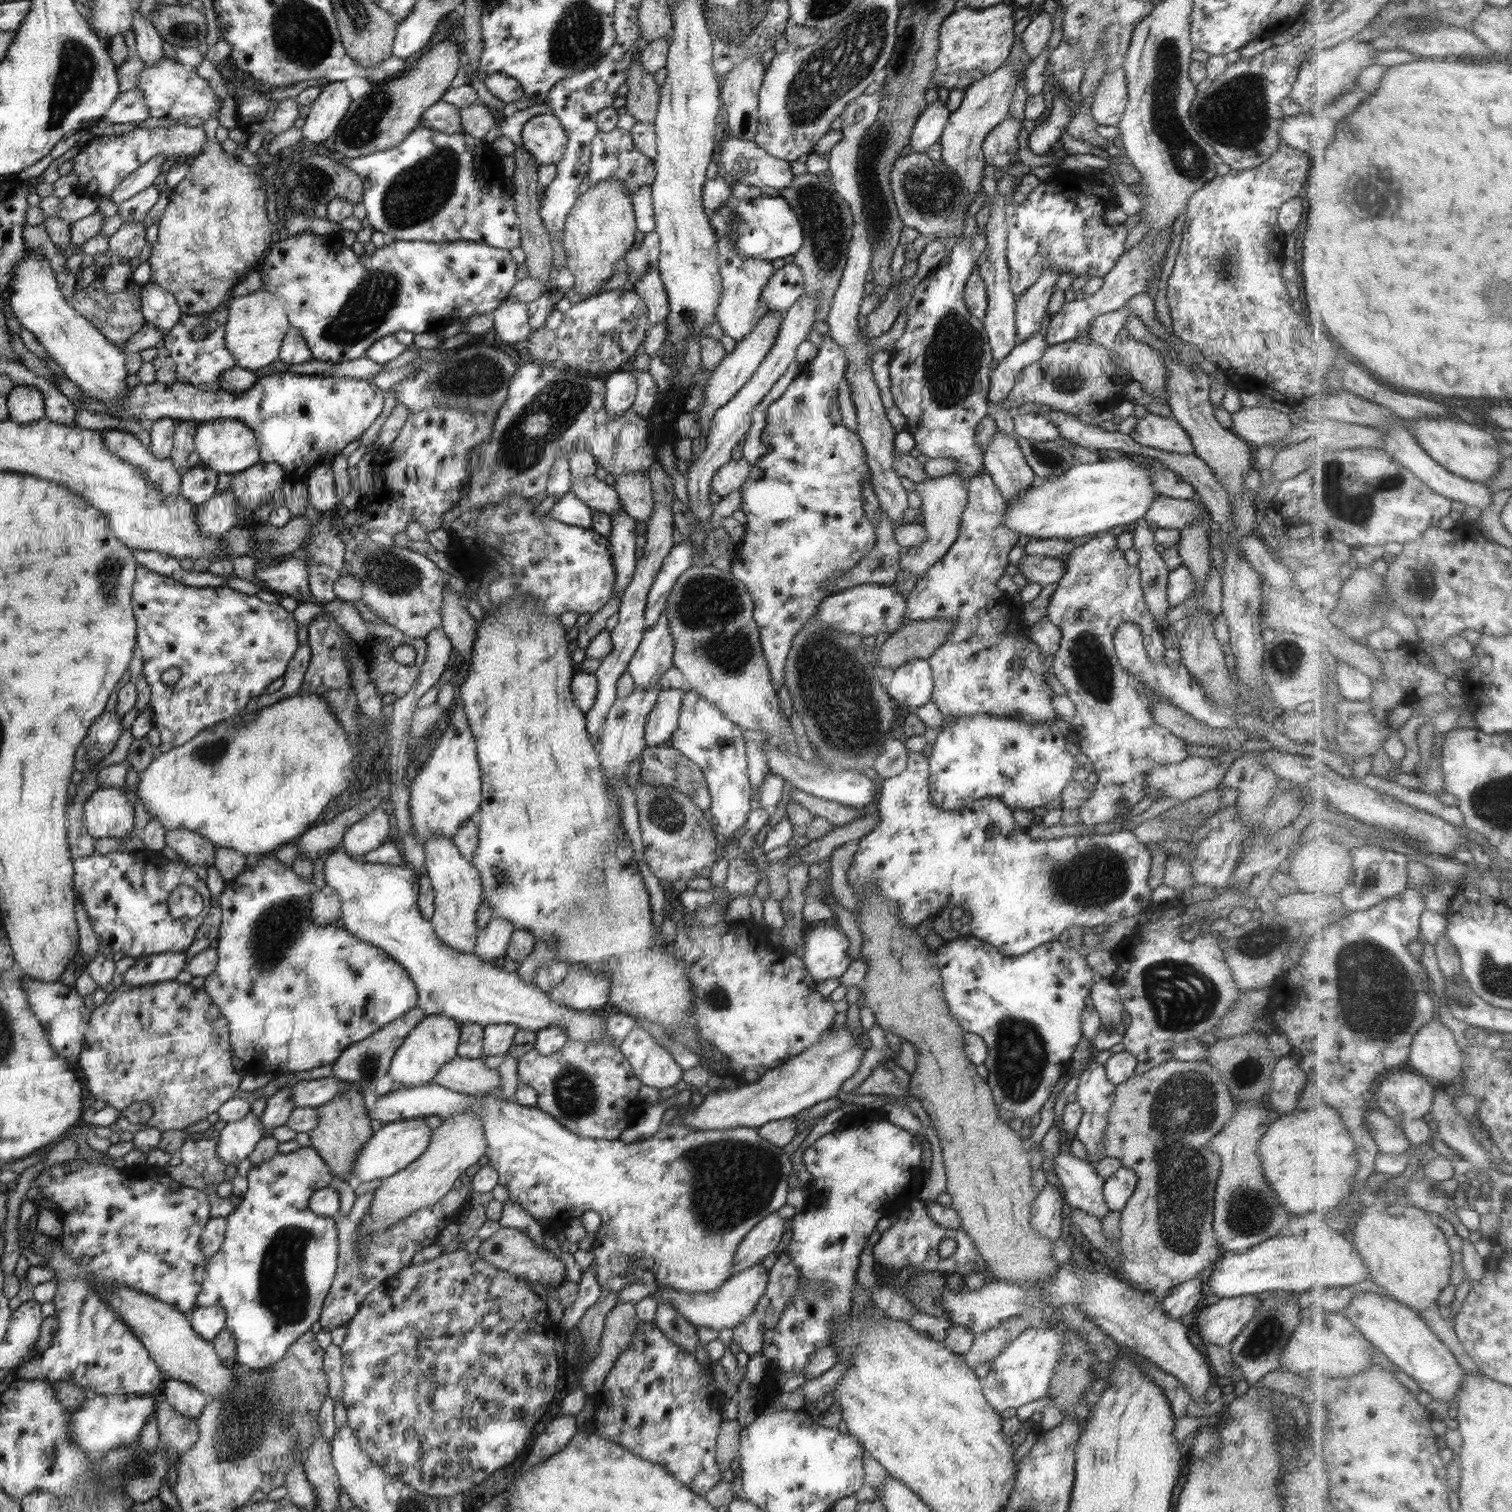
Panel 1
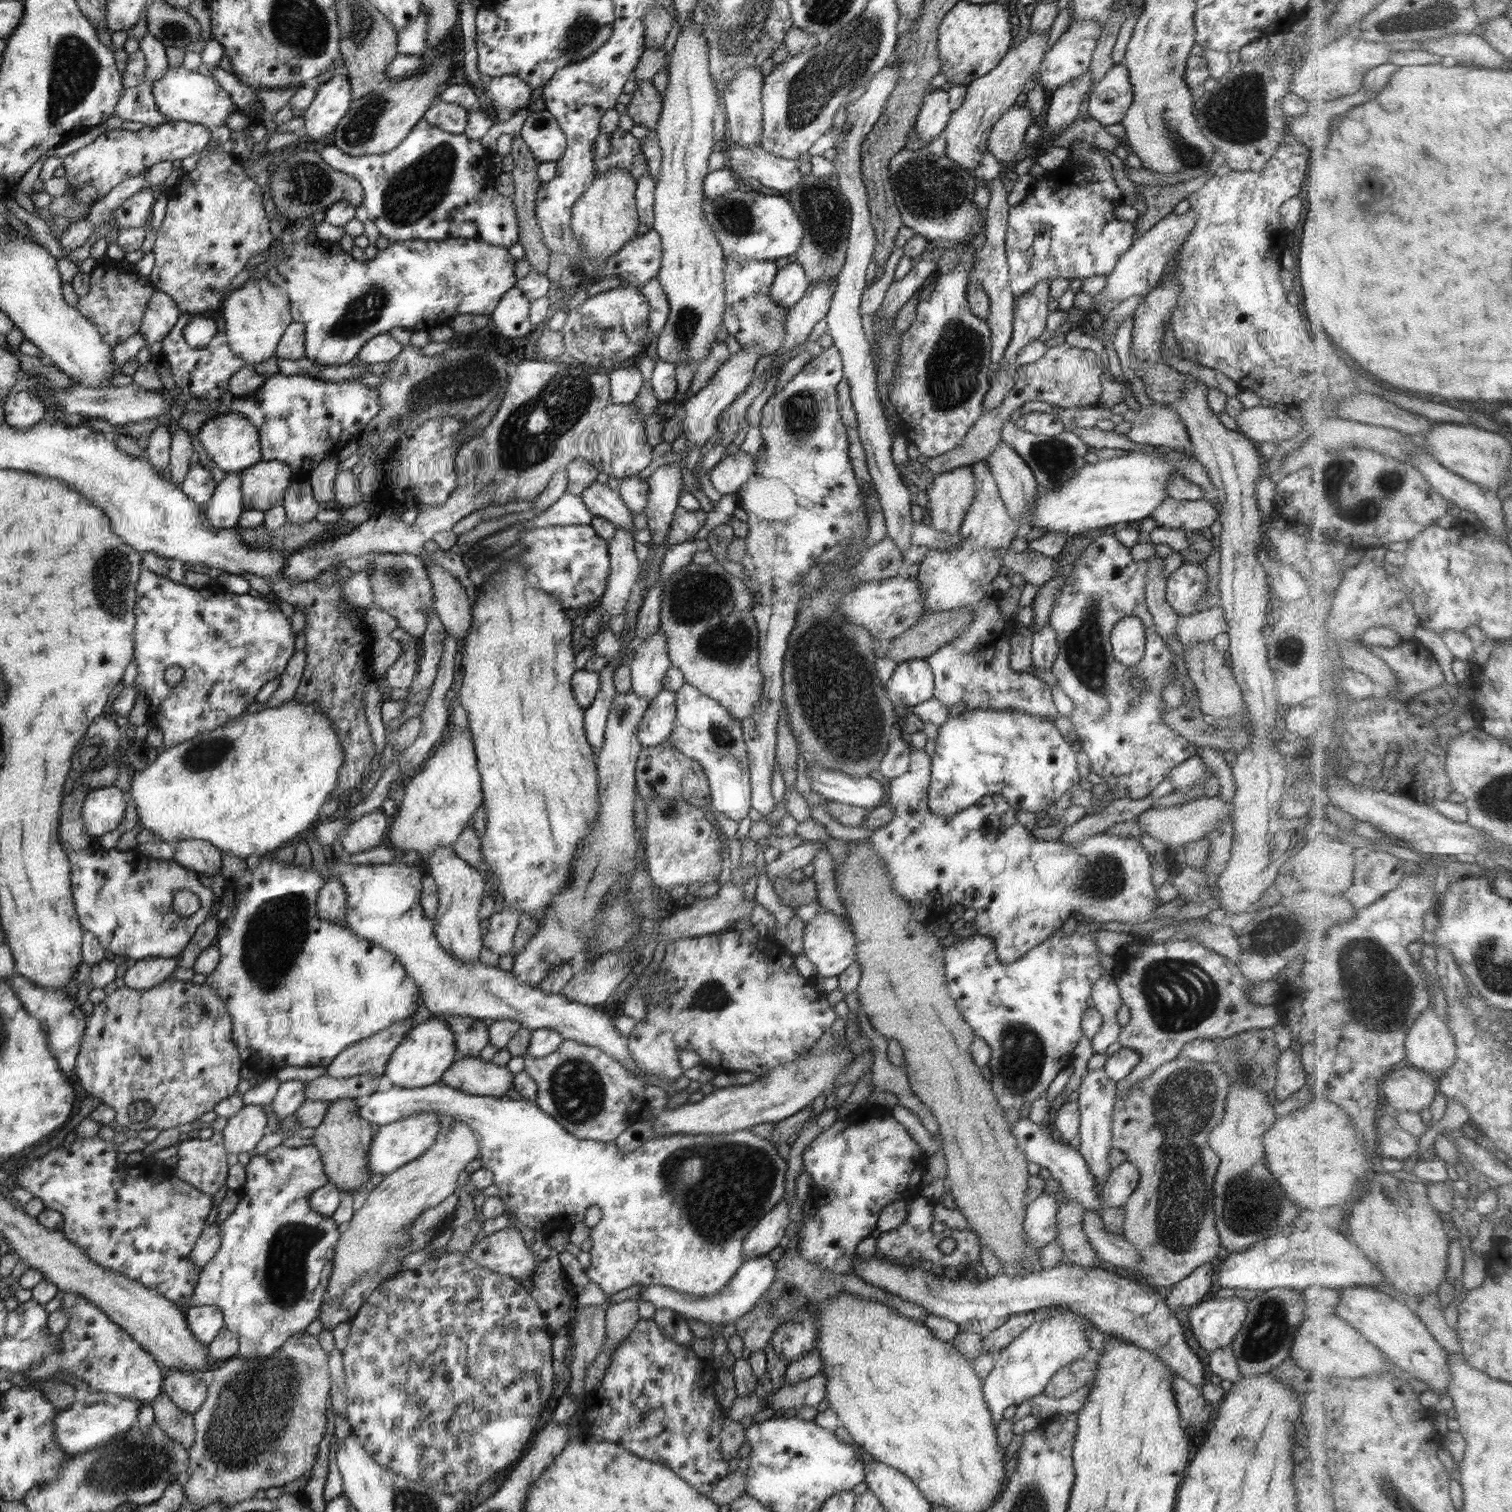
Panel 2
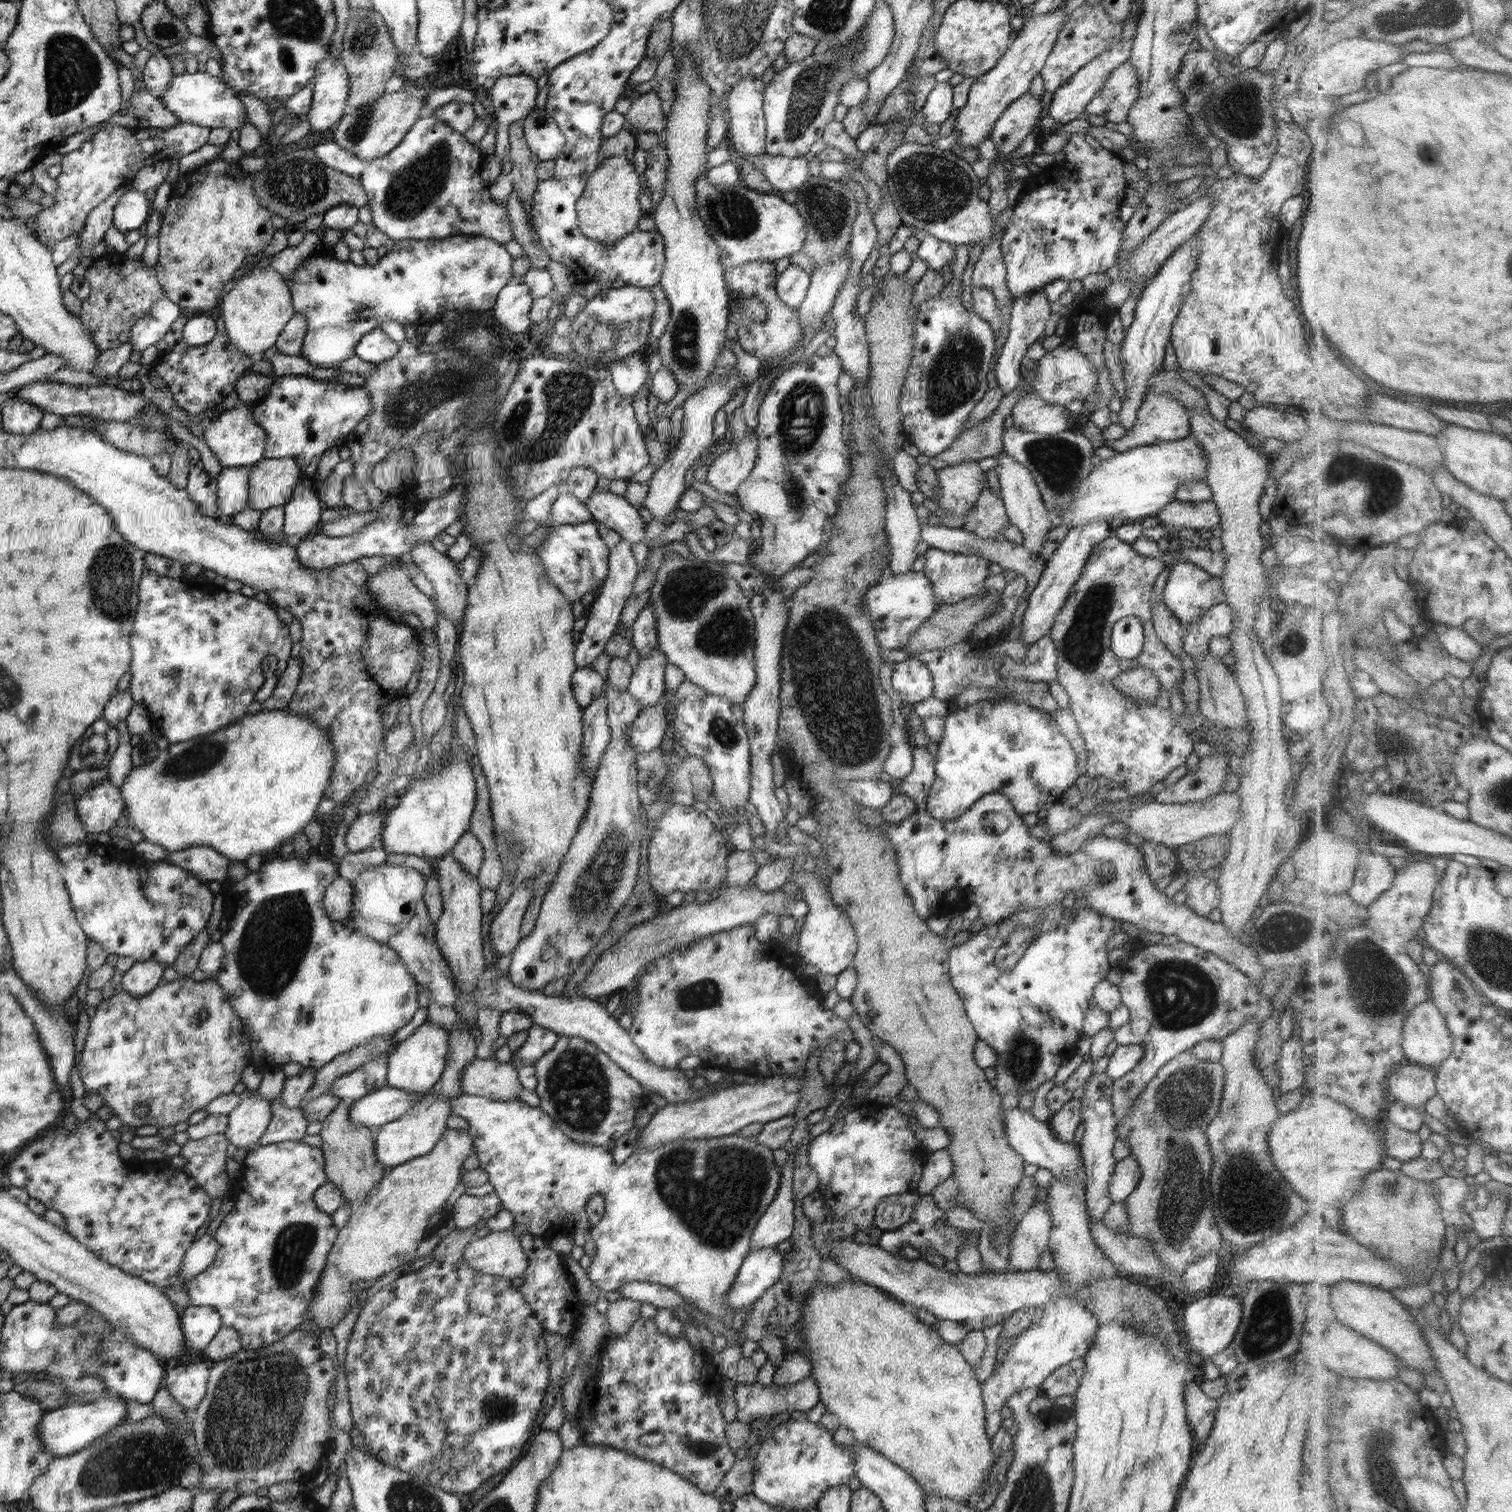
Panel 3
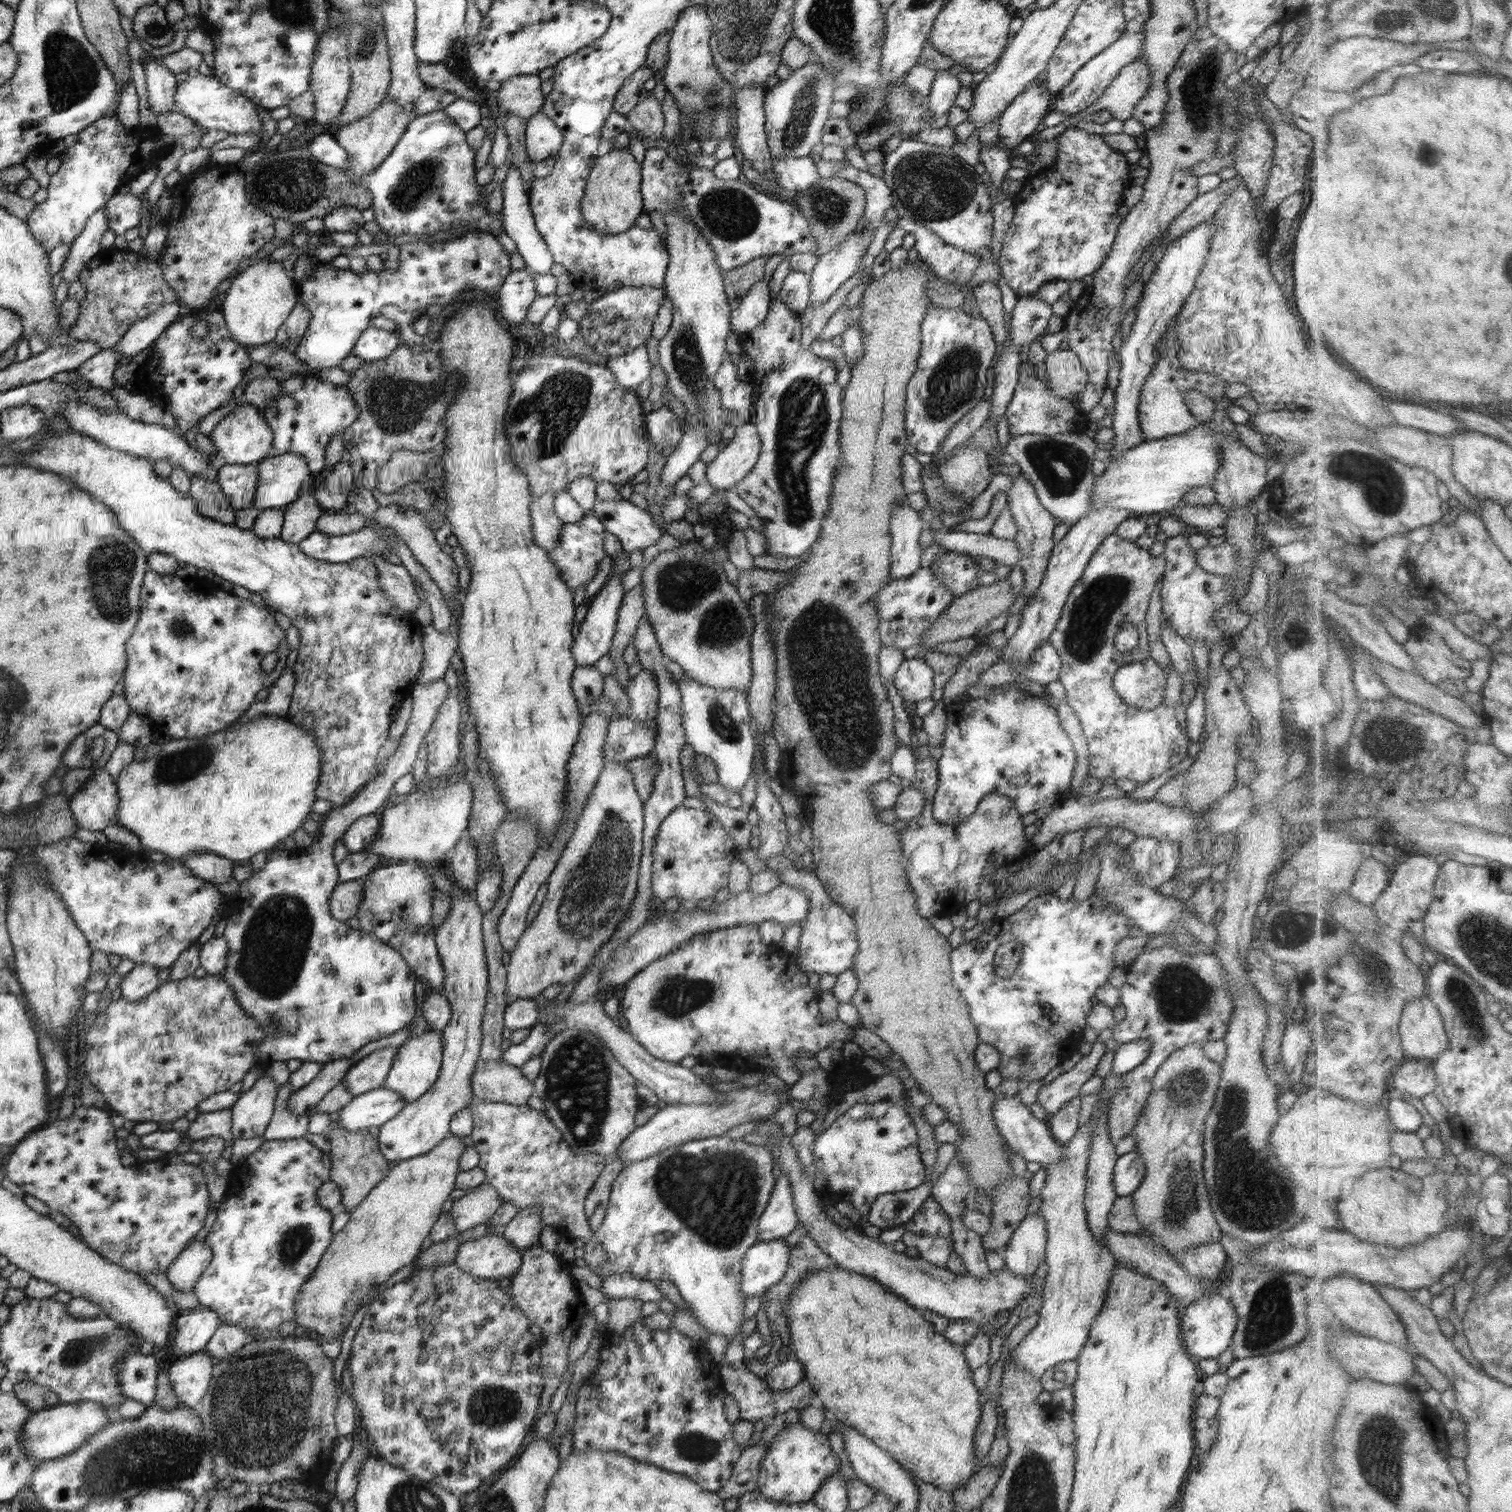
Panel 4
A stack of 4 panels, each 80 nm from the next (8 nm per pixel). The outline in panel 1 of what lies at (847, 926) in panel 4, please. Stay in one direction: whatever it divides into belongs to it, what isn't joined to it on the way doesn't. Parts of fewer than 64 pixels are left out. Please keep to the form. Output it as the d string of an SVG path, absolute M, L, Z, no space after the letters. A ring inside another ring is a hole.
M827 922L811 924L804 937L802 958L808 974L816 982L824 982L824 979L840 980L853 961L849 955L850 943L850 939L839 927L828 926Z

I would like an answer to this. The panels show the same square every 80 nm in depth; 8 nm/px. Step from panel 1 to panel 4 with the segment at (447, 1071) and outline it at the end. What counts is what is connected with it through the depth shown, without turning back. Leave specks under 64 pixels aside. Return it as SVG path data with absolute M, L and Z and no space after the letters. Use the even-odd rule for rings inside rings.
M479 1060L473 1072L473 1093L486 1102L502 1102L526 1106L535 1095L535 1086L525 1077L522 1069L507 1062Z

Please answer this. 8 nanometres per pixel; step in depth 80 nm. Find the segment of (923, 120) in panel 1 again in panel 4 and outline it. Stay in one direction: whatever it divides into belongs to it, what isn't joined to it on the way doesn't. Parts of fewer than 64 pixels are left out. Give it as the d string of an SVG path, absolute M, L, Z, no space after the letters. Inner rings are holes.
M949 71L937 72L927 98L928 108L934 118L940 118L954 106L961 86L957 75L951 74Z

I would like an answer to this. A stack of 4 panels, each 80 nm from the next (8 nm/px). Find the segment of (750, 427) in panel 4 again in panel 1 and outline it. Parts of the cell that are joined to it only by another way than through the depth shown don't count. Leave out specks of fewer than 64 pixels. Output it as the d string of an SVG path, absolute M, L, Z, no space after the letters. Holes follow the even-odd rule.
M744 458L730 460L721 466L712 477L711 486L721 498L731 492L739 490L741 486L750 480L751 464Z

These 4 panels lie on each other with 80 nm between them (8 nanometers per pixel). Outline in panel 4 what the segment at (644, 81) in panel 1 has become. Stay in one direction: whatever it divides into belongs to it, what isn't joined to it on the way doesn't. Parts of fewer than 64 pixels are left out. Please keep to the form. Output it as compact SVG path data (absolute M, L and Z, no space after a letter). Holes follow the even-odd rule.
M653 95L640 99L627 117L645 144L663 136L665 116L662 105Z

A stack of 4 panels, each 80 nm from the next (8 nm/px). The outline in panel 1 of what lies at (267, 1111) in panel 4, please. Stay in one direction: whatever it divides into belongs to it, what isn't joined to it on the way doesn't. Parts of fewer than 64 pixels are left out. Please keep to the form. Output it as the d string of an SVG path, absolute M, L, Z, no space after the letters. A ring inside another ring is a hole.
M250 1111L244 1118L227 1123L219 1132L216 1152L218 1158L226 1164L227 1169L233 1171L238 1163L251 1154L264 1137L262 1127L263 1122L260 1116Z

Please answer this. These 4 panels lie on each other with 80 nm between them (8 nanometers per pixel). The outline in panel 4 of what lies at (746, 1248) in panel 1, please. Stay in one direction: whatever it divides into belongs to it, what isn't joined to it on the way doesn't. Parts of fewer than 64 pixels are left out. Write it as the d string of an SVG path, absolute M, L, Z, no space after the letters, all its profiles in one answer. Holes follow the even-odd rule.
M781 1174L775 1180L765 1211L760 1215L758 1241L784 1239L799 1223L788 1175Z

